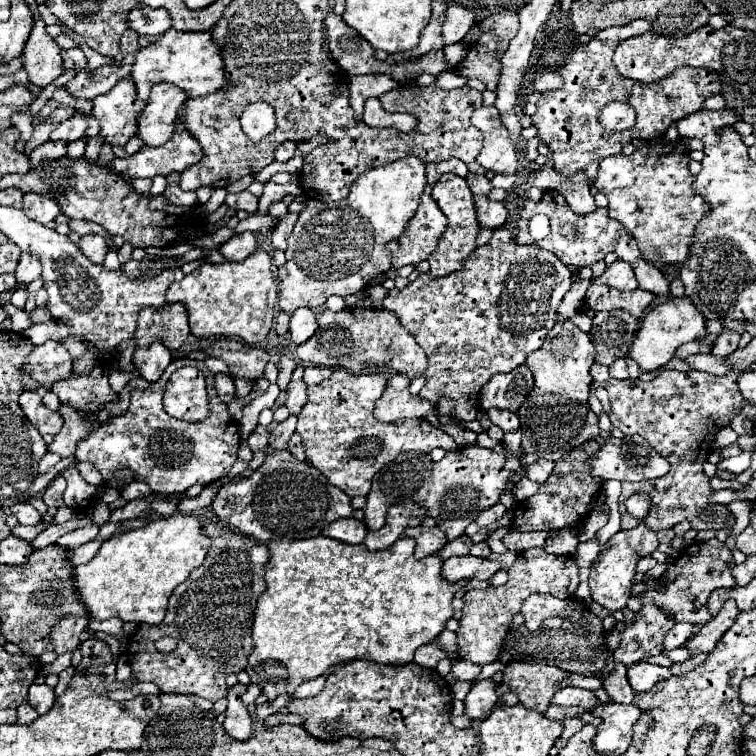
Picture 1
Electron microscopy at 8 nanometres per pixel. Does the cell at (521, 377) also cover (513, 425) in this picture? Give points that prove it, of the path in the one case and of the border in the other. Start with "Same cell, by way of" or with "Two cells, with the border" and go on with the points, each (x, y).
Two cells, with the border (485, 411), (488, 411), (491, 407), (498, 407), (499, 409), (508, 409), (509, 411), (517, 412)

